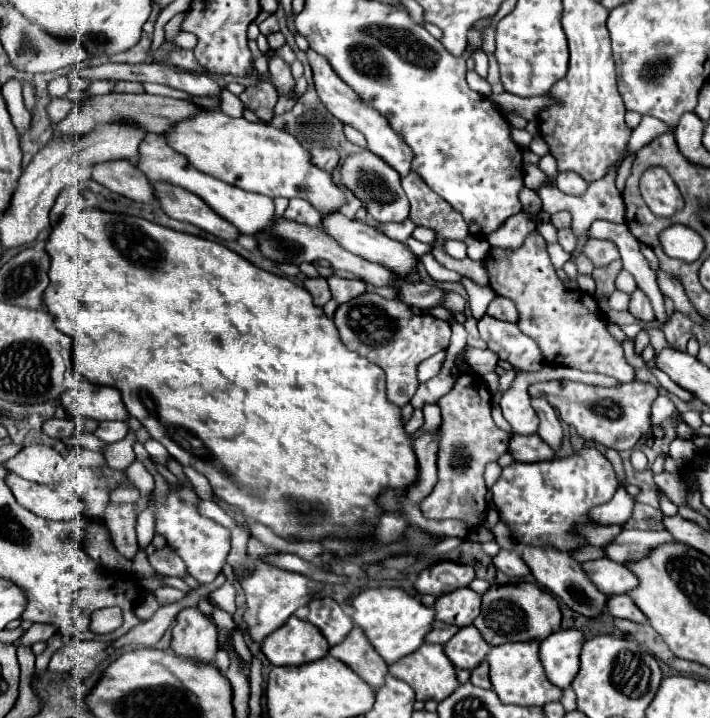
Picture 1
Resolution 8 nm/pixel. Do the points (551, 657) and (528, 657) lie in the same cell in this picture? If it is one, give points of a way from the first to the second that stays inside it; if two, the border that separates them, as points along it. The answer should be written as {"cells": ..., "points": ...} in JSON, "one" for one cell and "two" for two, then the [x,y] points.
{"cells":"two","points":[[540,643],[539,657],[542,661],[542,664],[544,665],[546,676],[554,686],[563,689]]}

